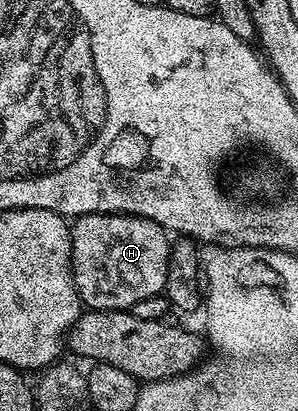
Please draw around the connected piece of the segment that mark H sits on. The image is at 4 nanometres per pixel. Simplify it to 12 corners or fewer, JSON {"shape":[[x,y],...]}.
{"shape":[[80,215],[71,272],[92,311],[164,294],[173,246],[140,215]]}

